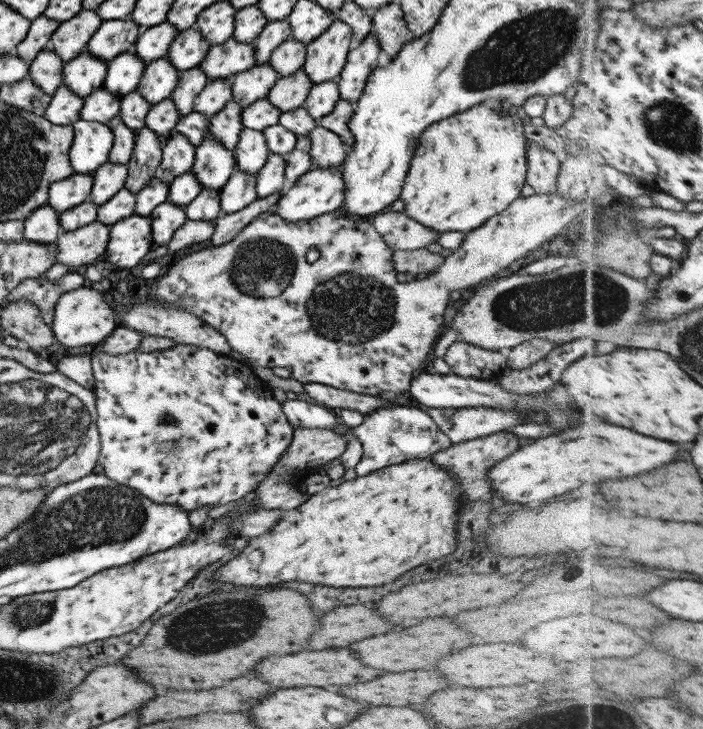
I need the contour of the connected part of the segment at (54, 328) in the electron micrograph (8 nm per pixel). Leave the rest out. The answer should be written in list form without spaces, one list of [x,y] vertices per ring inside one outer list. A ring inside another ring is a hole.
[[[84,283],[59,296],[54,306],[54,317],[50,330],[57,342],[68,350],[75,351],[84,346],[96,349],[117,325],[118,321],[112,309],[105,302],[104,294],[90,288],[88,283]]]

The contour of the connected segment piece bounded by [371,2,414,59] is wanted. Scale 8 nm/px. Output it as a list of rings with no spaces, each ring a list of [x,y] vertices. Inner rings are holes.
[[[397,2],[371,11],[372,28],[377,33],[376,41],[390,59],[398,54],[403,44],[414,40],[402,16]]]

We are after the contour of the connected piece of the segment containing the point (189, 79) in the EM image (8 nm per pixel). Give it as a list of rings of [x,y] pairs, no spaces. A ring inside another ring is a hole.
[[[198,66],[179,72],[177,84],[170,97],[179,116],[185,116],[193,110],[194,99],[208,82],[207,76]]]

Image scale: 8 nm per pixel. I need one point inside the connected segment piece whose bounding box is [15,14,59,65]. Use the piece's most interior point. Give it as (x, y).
(40, 30)

